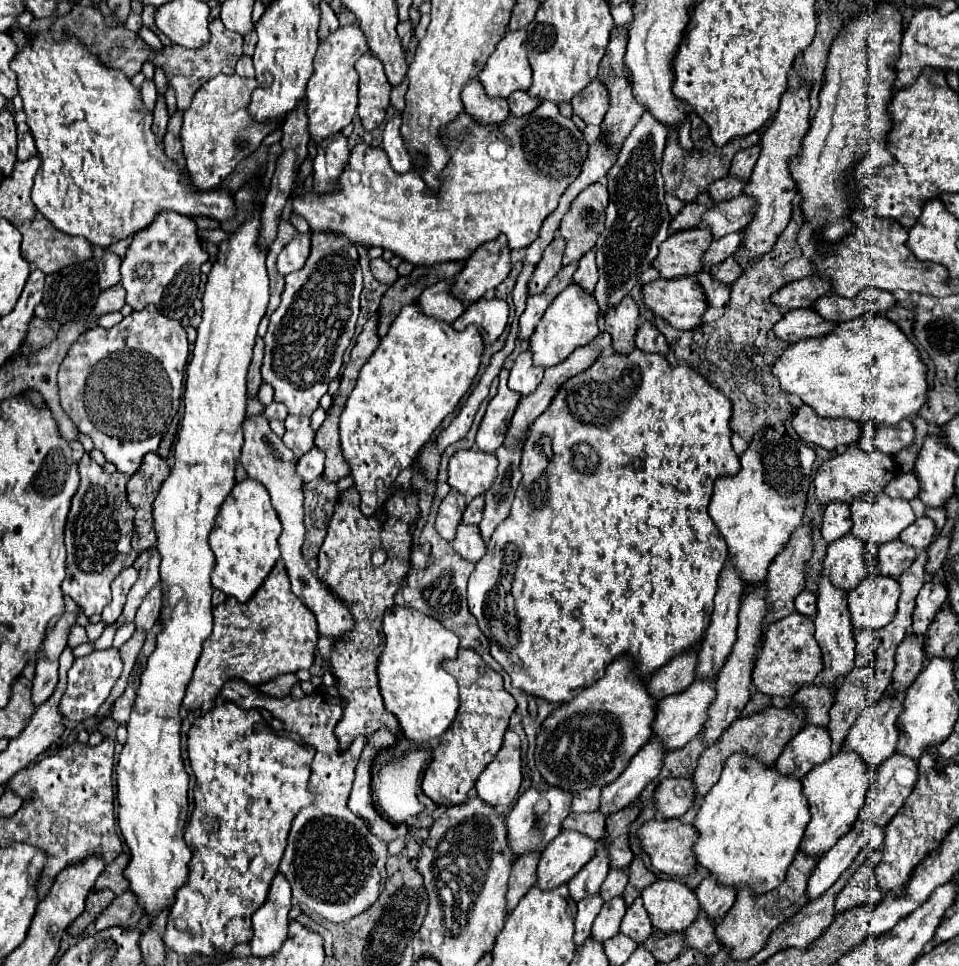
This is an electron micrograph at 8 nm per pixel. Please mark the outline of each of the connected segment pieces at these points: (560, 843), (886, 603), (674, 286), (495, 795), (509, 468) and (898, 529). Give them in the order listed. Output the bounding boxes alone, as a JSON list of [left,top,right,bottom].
[[537,830,597,890],[847,572,899,632],[643,278,707,330],[475,746,523,808],[479,446,521,542],[851,492,915,546]]

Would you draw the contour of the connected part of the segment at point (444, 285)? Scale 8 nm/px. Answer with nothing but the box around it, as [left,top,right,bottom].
[419,280,463,322]

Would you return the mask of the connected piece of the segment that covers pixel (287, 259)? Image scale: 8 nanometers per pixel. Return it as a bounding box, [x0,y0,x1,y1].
[277,234,311,276]

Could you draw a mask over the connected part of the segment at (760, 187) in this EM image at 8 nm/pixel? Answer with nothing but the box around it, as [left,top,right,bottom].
[731,82,811,264]

